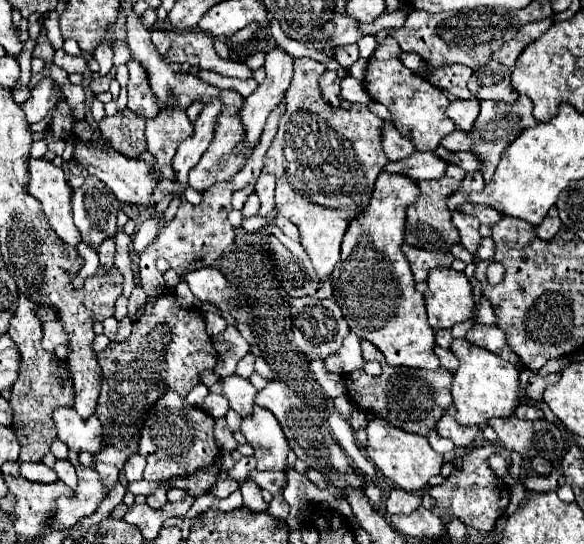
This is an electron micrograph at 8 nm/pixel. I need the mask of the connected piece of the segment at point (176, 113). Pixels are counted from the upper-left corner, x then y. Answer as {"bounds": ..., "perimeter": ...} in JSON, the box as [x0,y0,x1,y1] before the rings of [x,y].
{"bounds":[146,105,192,181],"perimeter":[[[178,105],[160,109],[154,119],[146,121],[146,141],[148,151],[154,155],[156,165],[164,179],[174,181],[176,175],[172,173],[172,157],[184,141],[184,137],[192,135],[192,121],[188,119],[186,111]]]}

